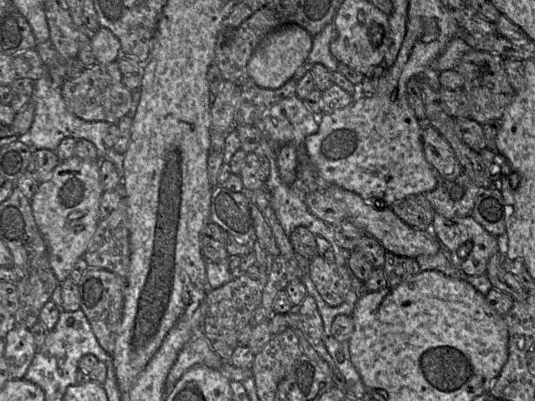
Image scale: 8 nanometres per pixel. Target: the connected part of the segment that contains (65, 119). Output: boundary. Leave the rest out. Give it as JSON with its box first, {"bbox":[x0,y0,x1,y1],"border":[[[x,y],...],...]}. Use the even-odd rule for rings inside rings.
{"bbox":[19,72,110,159],"border":[[[48,72],[34,82],[31,102],[34,106],[34,119],[30,130],[19,140],[34,150],[47,149],[56,152],[60,142],[65,138],[73,138],[76,141],[86,140],[91,142],[99,159],[105,159],[108,149],[104,145],[104,136],[110,126],[106,122],[87,122],[72,114],[66,107],[61,94],[61,88],[51,79]]]}

